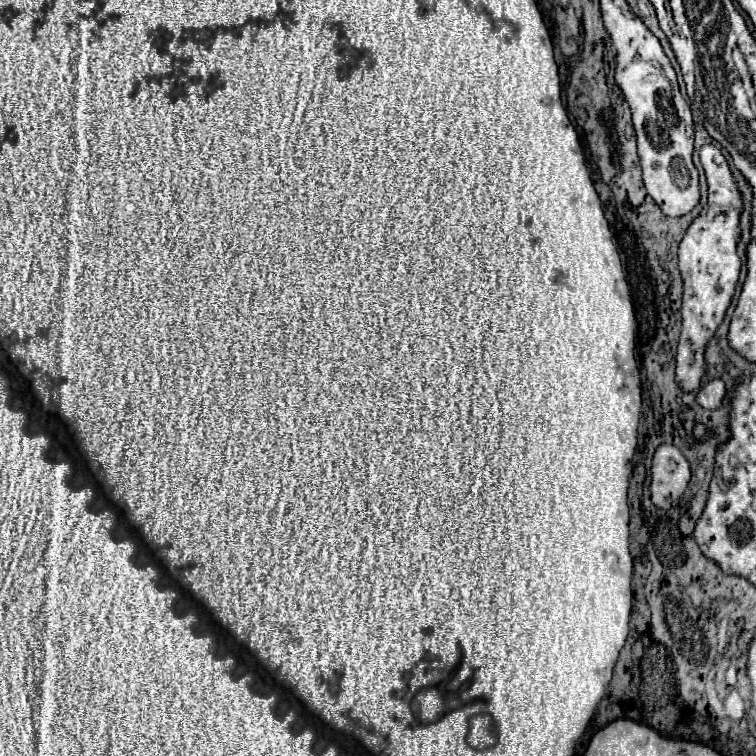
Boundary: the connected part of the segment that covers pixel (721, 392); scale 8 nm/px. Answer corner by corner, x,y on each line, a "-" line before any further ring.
709,380
705,386
701,386
695,394
695,400
699,406
703,408
719,408
721,406
721,400
725,396
725,384
721,380

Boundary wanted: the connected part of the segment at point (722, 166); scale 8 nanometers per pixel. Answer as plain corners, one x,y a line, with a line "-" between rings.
713,144
701,148
701,164
705,168
709,184
709,200
715,204
741,204
737,182
729,170
729,164
721,150

